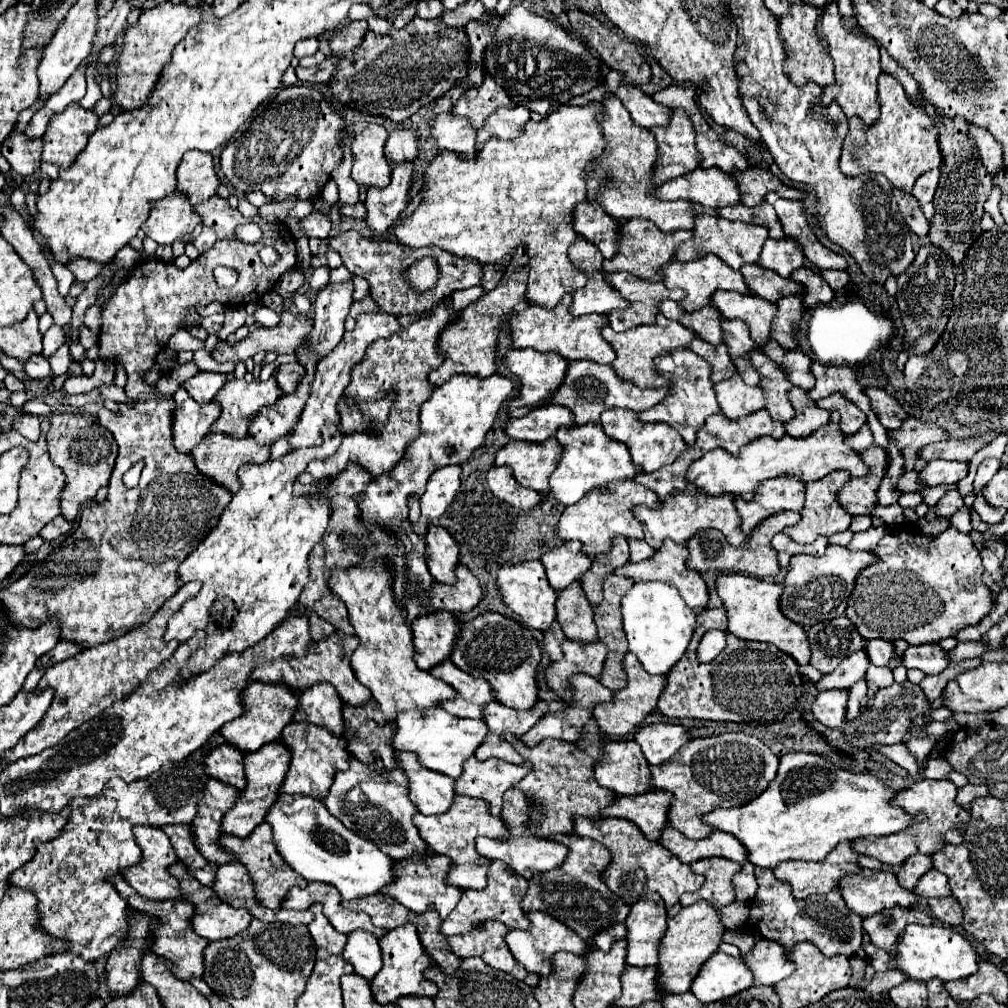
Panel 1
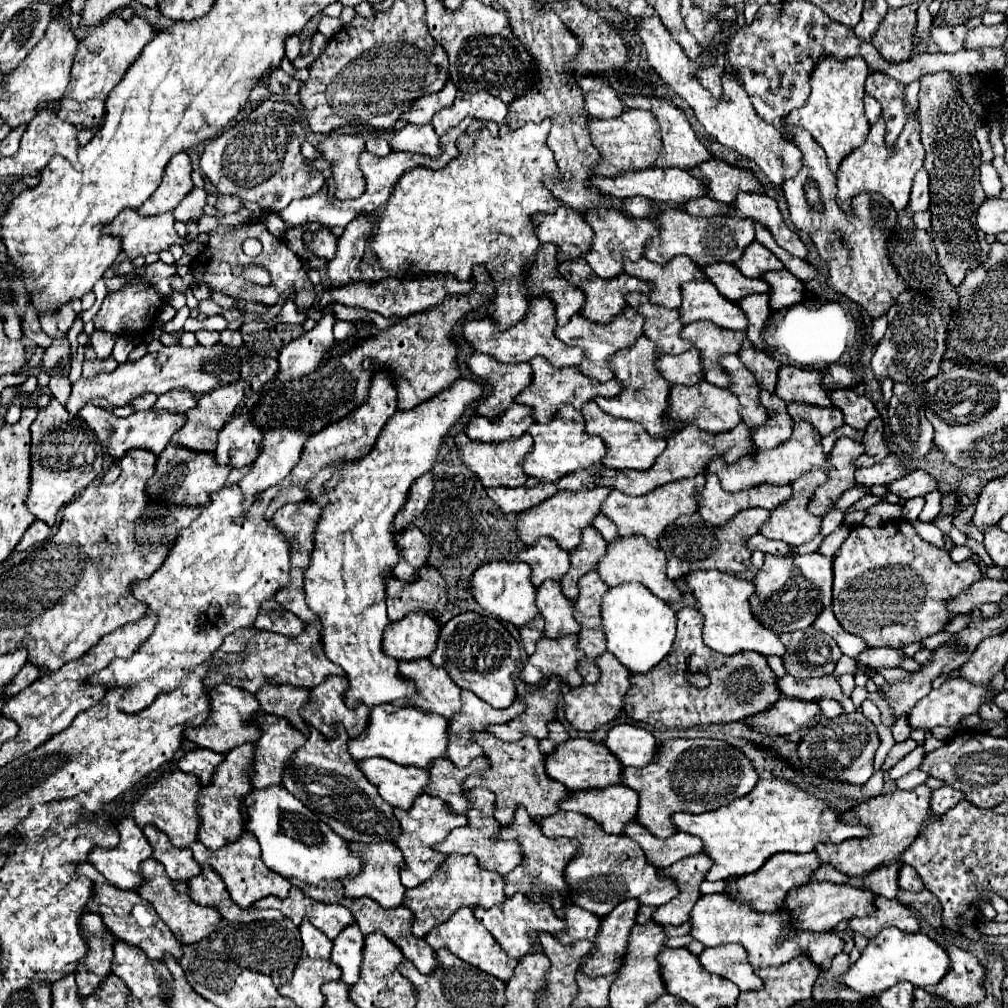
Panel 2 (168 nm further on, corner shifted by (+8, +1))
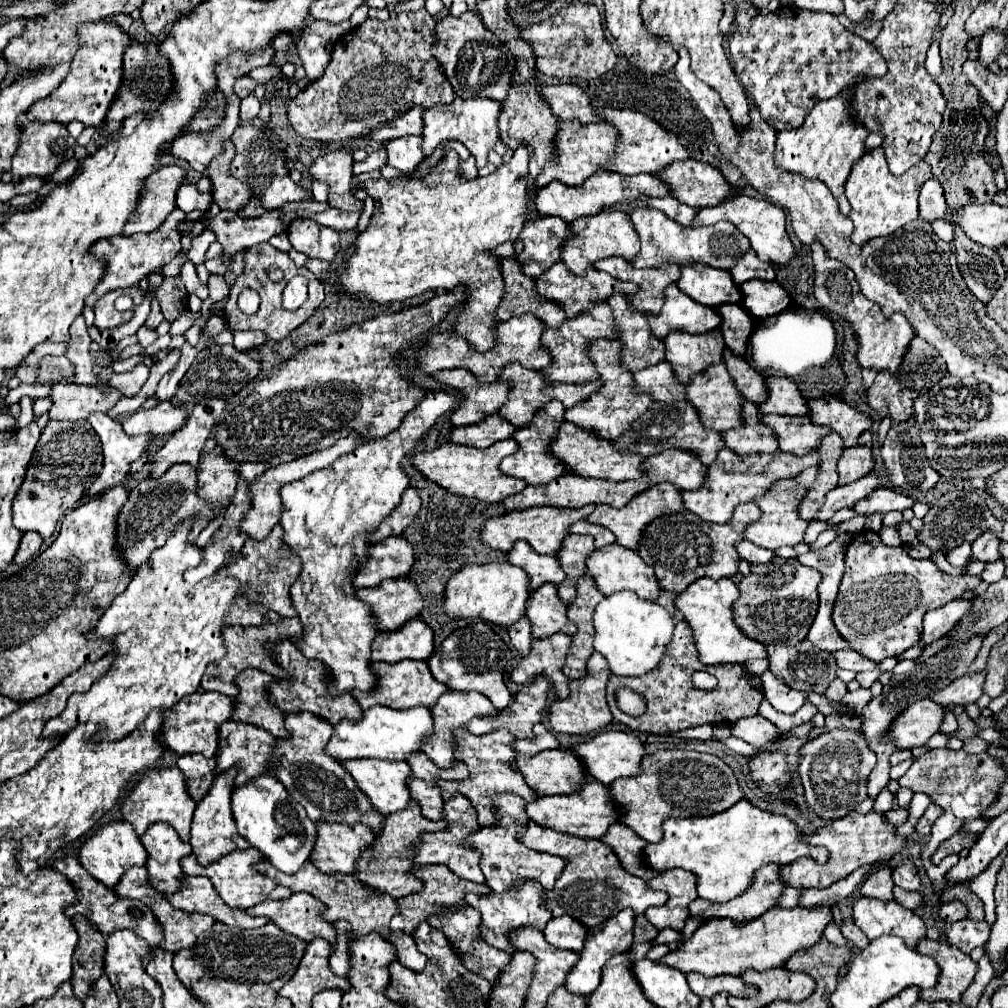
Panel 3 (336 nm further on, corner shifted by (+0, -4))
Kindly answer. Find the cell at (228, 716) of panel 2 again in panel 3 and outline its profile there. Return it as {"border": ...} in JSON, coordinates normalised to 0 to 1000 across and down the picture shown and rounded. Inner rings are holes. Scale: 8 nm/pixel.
{"border":[[[192,687],[183,690],[175,700],[171,700],[163,712],[161,736],[165,742],[177,748],[192,748],[200,746],[204,752],[212,752],[216,744],[216,724],[218,720],[230,712],[232,708],[232,694],[218,688],[218,687]]]}

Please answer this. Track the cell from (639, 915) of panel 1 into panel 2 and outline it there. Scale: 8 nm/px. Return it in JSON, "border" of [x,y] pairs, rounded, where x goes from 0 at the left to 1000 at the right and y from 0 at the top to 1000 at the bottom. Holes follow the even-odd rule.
{"border":[[[619,892],[613,896],[603,908],[595,914],[595,926],[591,928],[589,941],[579,947],[579,953],[575,955],[575,965],[583,969],[593,967],[609,967],[617,955],[617,949],[621,945],[625,922],[631,916],[631,904],[633,904],[631,892]]]}

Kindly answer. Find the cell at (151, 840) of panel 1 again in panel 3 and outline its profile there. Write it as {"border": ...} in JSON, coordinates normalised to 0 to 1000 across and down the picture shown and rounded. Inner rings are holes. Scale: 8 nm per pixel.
{"border":[[[107,815],[81,837],[77,851],[95,873],[107,881],[113,881],[119,875],[123,863],[129,859],[143,859],[147,855],[147,845],[139,835],[139,829],[133,825],[133,819],[127,819],[127,815]]]}

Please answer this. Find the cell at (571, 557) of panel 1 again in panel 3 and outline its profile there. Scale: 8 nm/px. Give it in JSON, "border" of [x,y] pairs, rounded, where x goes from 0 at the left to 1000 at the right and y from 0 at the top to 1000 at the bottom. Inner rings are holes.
{"border":[[[512,538],[512,542],[504,548],[504,556],[506,560],[516,562],[524,567],[528,585],[538,581],[540,577],[556,579],[562,573],[552,552],[538,552],[524,538]]]}

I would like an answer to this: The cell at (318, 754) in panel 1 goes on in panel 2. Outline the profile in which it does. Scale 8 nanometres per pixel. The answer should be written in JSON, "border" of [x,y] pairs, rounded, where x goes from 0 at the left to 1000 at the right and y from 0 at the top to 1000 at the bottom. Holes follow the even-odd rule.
{"border":[[[262,709],[254,719],[258,719],[258,735],[252,737],[252,767],[248,775],[254,783],[278,779],[282,761],[290,753],[290,747],[302,739],[304,731],[282,715],[282,711],[274,709]]]}

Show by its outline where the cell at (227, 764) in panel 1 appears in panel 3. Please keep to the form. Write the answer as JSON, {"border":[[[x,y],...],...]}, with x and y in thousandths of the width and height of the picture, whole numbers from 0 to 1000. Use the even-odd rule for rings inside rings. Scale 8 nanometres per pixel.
{"border":[[[185,748],[179,750],[177,762],[183,766],[187,776],[187,786],[196,796],[202,792],[214,772],[214,752],[204,752],[200,748]]]}

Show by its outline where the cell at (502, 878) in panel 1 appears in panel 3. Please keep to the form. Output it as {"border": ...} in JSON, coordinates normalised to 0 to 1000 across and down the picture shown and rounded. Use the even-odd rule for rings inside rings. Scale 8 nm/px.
{"border":[[[425,857],[425,859],[417,859],[411,863],[411,867],[421,873],[421,883],[407,887],[403,891],[395,893],[395,909],[399,913],[399,919],[395,923],[401,923],[405,927],[409,927],[419,915],[423,915],[427,909],[435,909],[438,903],[446,903],[446,905],[454,905],[462,899],[460,889],[464,885],[470,885],[474,889],[484,889],[488,887],[488,881],[482,877],[472,877],[466,873],[458,873],[452,867],[448,867],[448,863],[444,863],[444,859],[437,859],[437,857]]]}

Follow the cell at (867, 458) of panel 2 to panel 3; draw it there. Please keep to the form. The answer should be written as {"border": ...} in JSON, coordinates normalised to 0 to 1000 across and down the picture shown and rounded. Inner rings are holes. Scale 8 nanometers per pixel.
{"border":[[[859,427],[849,442],[841,444],[839,450],[835,450],[833,458],[831,458],[831,470],[833,470],[833,482],[835,480],[843,480],[855,472],[859,472],[861,468],[865,468],[867,464],[867,454],[865,454],[865,429]]]}

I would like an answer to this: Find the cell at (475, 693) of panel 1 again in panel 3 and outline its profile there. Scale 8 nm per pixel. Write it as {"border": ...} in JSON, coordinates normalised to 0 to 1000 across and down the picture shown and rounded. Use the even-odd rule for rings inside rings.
{"border":[[[397,655],[393,659],[375,657],[373,667],[377,669],[377,685],[373,685],[373,688],[357,688],[355,685],[349,685],[355,698],[361,704],[369,702],[369,700],[385,700],[385,702],[393,702],[393,704],[403,704],[403,702],[409,702],[409,700],[431,702],[433,694],[444,685],[444,681],[440,681],[438,677],[435,677],[427,669],[425,659],[419,657],[419,655]]]}

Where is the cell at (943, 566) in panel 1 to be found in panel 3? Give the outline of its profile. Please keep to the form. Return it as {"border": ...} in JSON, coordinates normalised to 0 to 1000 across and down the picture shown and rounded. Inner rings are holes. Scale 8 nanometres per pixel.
{"border":[[[857,526],[845,534],[839,546],[839,565],[833,577],[831,593],[827,599],[825,615],[831,623],[831,627],[841,635],[845,645],[853,647],[855,651],[875,657],[881,651],[895,649],[903,641],[911,639],[915,629],[915,615],[921,605],[929,605],[937,601],[938,597],[946,593],[954,593],[956,587],[968,585],[974,579],[974,571],[962,571],[962,569],[950,569],[942,571],[935,567],[925,554],[905,554],[899,544],[893,542],[879,542],[869,528]]]}

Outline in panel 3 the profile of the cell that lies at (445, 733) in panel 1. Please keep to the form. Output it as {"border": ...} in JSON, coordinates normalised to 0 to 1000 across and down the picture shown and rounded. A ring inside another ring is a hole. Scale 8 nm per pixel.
{"border":[[[369,700],[361,704],[357,716],[337,716],[331,720],[323,746],[335,754],[351,752],[379,752],[379,754],[403,754],[407,748],[419,746],[419,738],[431,726],[431,710],[425,702],[389,704],[383,700]]]}

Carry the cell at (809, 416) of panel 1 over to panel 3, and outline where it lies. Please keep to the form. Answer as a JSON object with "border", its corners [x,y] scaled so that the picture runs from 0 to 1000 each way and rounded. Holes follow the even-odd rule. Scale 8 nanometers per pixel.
{"border":[[[738,399],[738,415],[740,423],[734,423],[734,427],[718,429],[720,442],[740,452],[750,448],[772,450],[772,433],[766,429],[766,425],[762,425],[762,421],[756,419],[754,401]]]}

